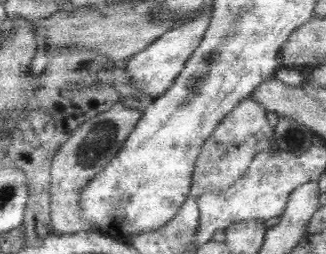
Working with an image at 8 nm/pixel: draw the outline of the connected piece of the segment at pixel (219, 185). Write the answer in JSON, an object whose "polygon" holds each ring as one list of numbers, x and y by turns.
{"polygon":[[249,97,236,105,236,108,220,122,213,134,204,142,200,156,194,164,189,193,194,201,198,202,207,193,229,190,228,188,244,176,256,154,274,148,275,130,270,127,266,114,264,107]]}

